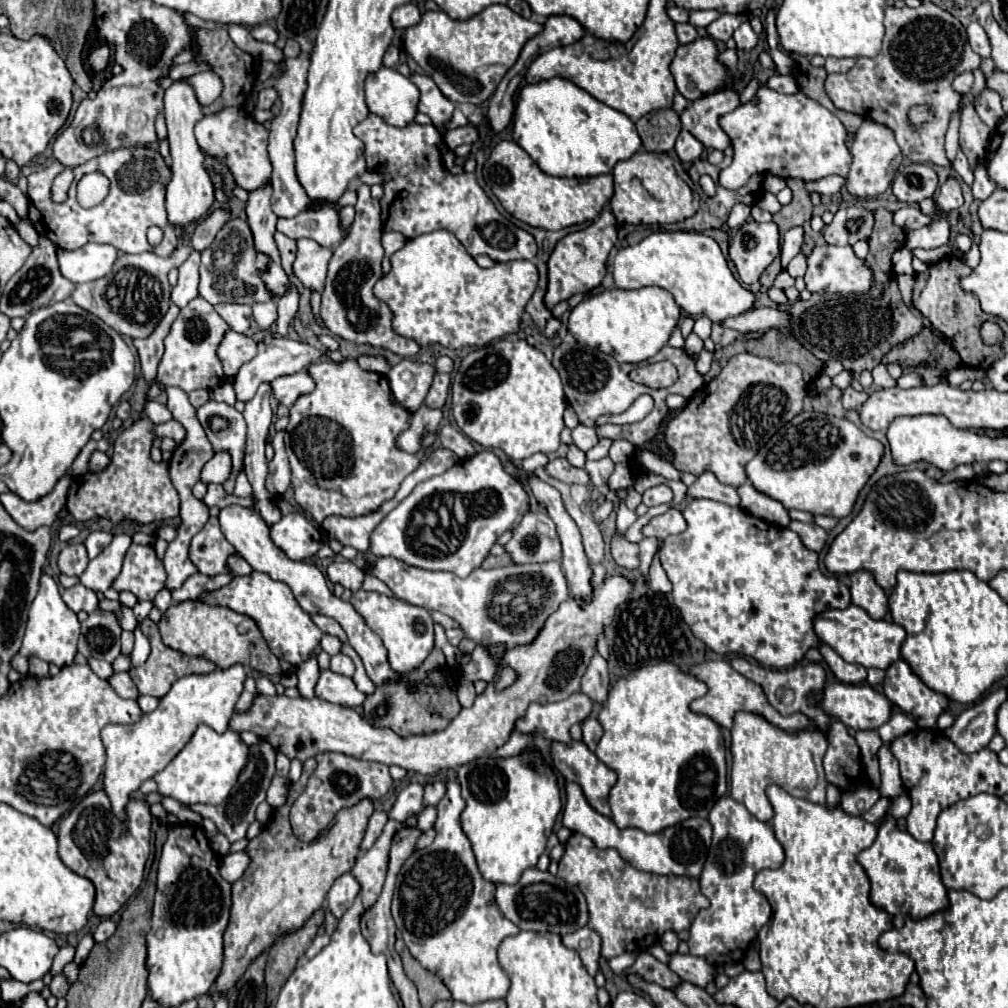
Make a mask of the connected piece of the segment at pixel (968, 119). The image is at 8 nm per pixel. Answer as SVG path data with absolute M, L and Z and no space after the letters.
M974 105L964 107L960 123L960 149L968 157L972 171L976 169L976 159L988 151L992 133L994 131L978 117Z

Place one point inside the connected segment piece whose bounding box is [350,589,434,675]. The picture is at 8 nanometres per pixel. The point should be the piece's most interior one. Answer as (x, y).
(407, 631)

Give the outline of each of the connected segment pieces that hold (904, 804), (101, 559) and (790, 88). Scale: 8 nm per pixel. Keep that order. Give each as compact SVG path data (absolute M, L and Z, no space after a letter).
M902 793L896 797L892 807L888 809L888 817L900 819L900 817L908 817L908 813L910 813L910 799L906 797L906 793Z
M126 533L114 535L112 543L94 559L90 559L86 571L82 573L80 581L94 591L106 591L112 581L118 577L122 569L122 557L126 555L126 549L130 547L132 539Z
M774 73L768 83L766 83L770 89L778 91L778 93L798 93L798 83L792 75L780 75L780 73Z

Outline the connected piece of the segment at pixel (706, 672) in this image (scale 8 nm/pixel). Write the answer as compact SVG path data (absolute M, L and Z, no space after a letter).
M702 661L698 665L692 665L688 669L696 679L704 681L708 685L708 693L700 699L694 699L690 703L690 709L694 713L700 713L700 715L706 715L710 717L712 721L716 721L720 727L728 727L732 725L732 719L734 719L734 713L736 711L752 711L752 713L760 713L762 717L766 717L770 723L778 725L780 729L784 731L798 731L798 729L808 729L810 727L810 721L802 715L802 713L794 713L790 717L782 717L768 701L766 701L766 695L762 693L762 687L756 685L754 681L742 677L738 671L734 671L726 661Z

